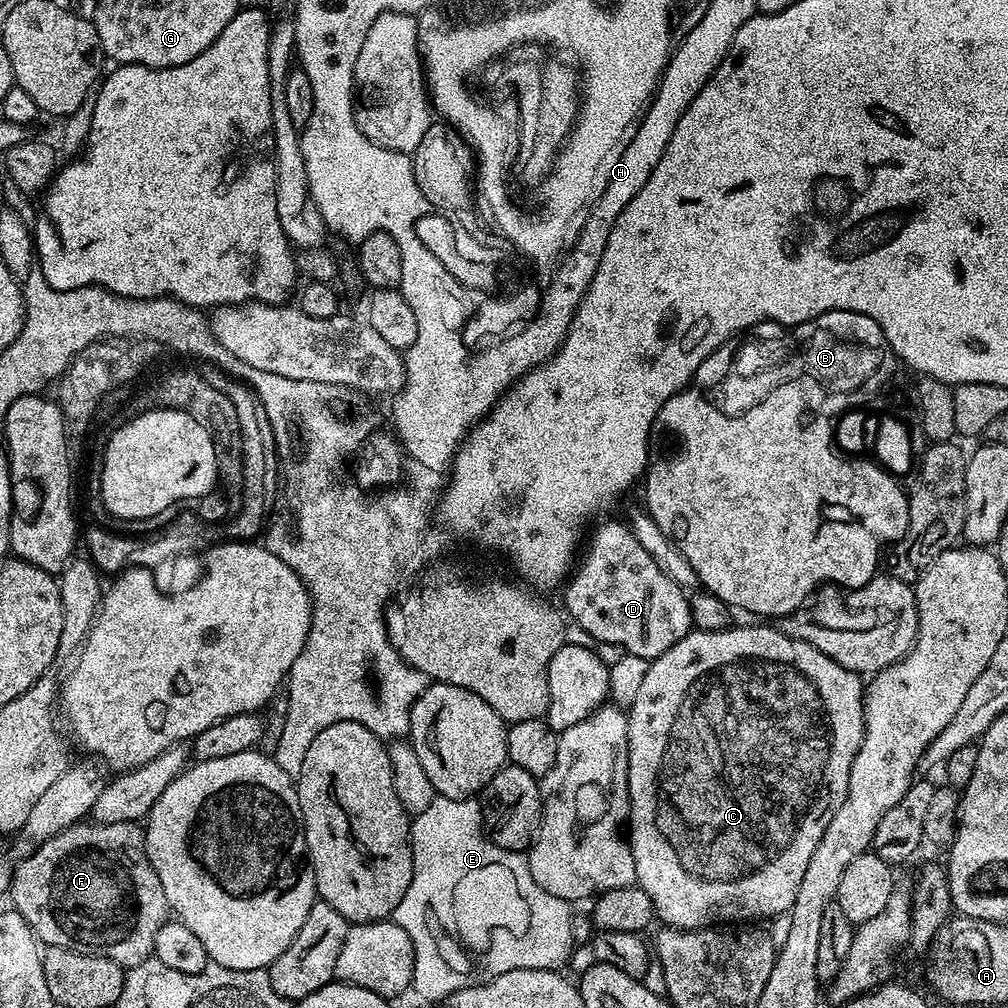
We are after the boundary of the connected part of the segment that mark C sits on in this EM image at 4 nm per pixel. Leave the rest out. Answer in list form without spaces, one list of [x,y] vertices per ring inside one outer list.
[[[777,627],[739,628],[724,632],[691,631],[670,650],[651,661],[646,678],[638,689],[638,698],[628,713],[628,822],[626,835],[632,845],[636,884],[650,894],[656,911],[655,919],[669,928],[711,928],[719,920],[764,922],[783,916],[796,901],[802,874],[818,850],[818,842],[826,834],[830,820],[842,806],[848,789],[848,775],[856,756],[856,745],[864,722],[864,689],[857,673],[838,666],[822,650],[814,650],[801,640],[790,638]]]

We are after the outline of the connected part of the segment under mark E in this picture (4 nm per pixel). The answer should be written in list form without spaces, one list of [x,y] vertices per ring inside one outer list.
[[[436,796],[426,810],[422,810],[414,816],[410,827],[412,829],[412,857],[414,858],[414,874],[410,882],[410,890],[398,902],[394,919],[402,930],[410,934],[410,942],[414,946],[414,974],[412,975],[411,991],[417,992],[424,1000],[440,1000],[452,995],[453,992],[469,988],[475,984],[484,984],[487,980],[492,980],[498,974],[506,974],[510,970],[538,970],[563,969],[563,964],[567,962],[568,955],[572,952],[572,908],[573,905],[562,898],[554,898],[554,894],[546,894],[538,882],[534,882],[534,874],[530,874],[527,855],[511,852],[502,846],[498,846],[488,836],[484,830],[482,819],[482,808],[475,799],[471,800],[451,800],[445,796]]]

